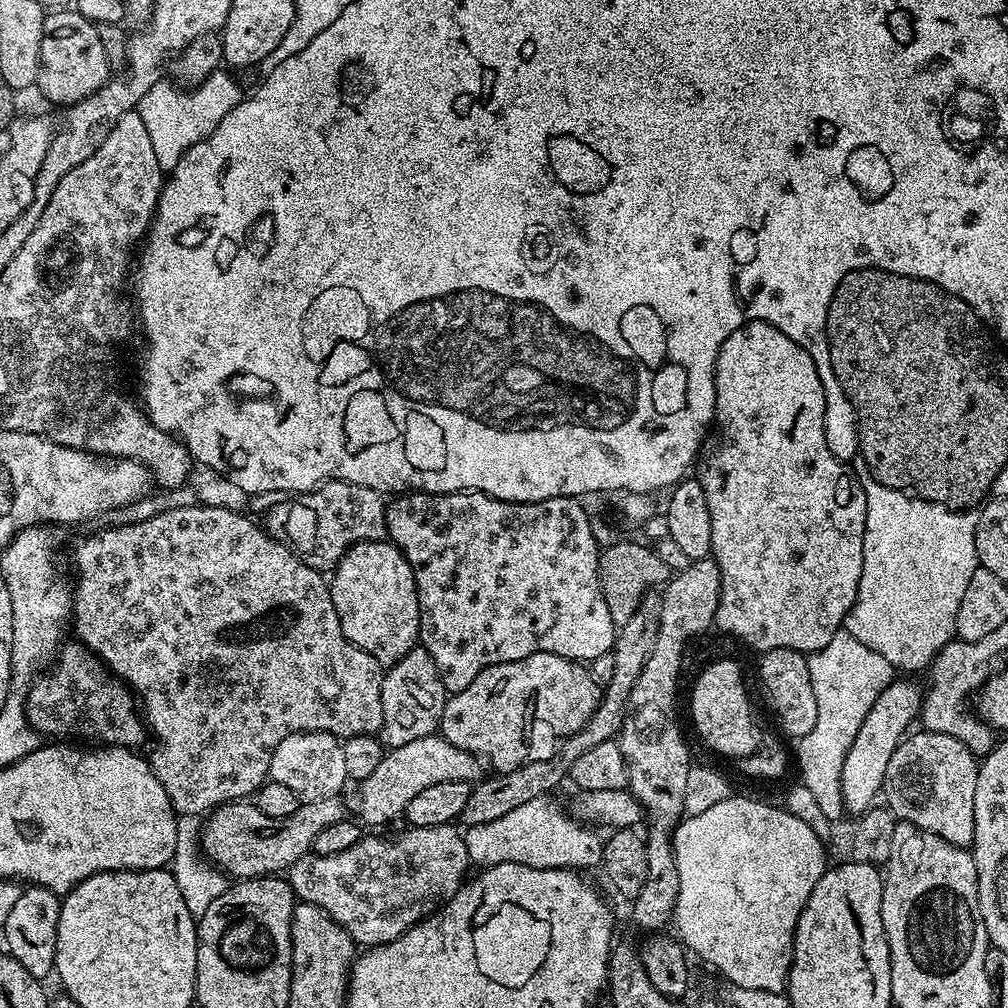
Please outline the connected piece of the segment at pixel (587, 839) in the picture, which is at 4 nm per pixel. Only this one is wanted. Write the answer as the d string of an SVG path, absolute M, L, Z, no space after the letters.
M548 796L534 798L534 802L526 802L526 806L518 806L518 810L510 810L510 814L502 814L502 818L494 818L494 822L486 822L482 826L468 828L464 832L464 841L469 861L477 864L477 869L493 868L499 864L521 864L535 868L567 868L569 870L585 870L601 863L604 858L604 840L587 823L565 813Z

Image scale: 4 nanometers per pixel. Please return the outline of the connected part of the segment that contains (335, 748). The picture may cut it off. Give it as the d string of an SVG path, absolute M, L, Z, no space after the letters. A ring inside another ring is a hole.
M294 732L283 737L273 750L268 775L274 782L282 782L282 786L290 786L305 801L337 795L348 780L344 745L329 732Z

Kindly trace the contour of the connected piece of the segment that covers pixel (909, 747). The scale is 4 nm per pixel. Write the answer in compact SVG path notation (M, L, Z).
M913 731L894 750L886 766L882 800L897 821L938 834L958 848L968 848L974 838L974 786L978 786L978 760L970 749L950 734Z

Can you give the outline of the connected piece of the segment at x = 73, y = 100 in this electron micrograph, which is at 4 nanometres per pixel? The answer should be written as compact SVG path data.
M49 11L44 18L44 37L38 45L40 65L36 75L35 87L48 100L59 106L77 104L82 98L97 92L108 81L110 65L102 50L96 25L92 24L81 12Z

